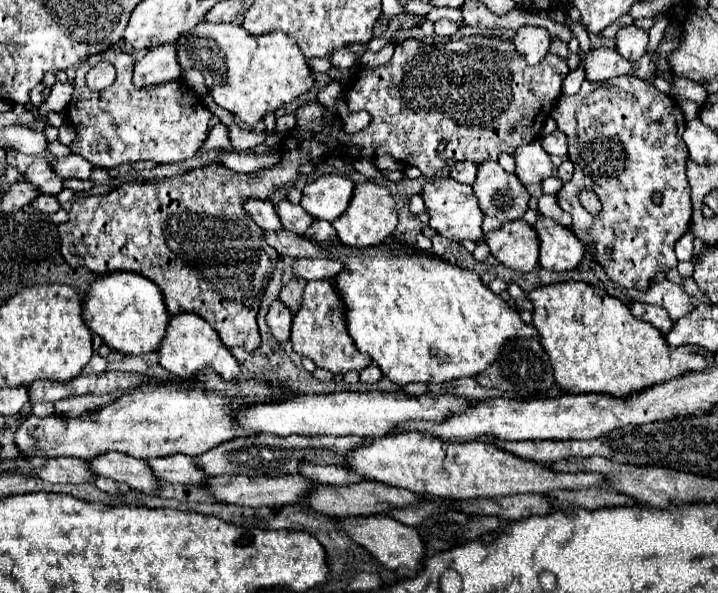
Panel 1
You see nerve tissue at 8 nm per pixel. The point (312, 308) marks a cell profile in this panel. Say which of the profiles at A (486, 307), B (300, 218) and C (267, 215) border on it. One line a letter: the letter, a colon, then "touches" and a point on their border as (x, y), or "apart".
A: touches (346, 323)
B: apart
C: apart

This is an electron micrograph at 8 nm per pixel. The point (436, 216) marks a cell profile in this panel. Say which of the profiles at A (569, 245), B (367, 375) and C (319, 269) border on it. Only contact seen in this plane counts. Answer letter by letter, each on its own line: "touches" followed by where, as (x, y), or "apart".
A: apart
B: apart
C: apart

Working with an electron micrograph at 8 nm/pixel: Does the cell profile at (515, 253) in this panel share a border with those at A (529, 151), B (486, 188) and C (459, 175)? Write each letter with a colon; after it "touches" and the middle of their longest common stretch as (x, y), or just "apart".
A: apart
B: touches (512, 220)
C: apart

